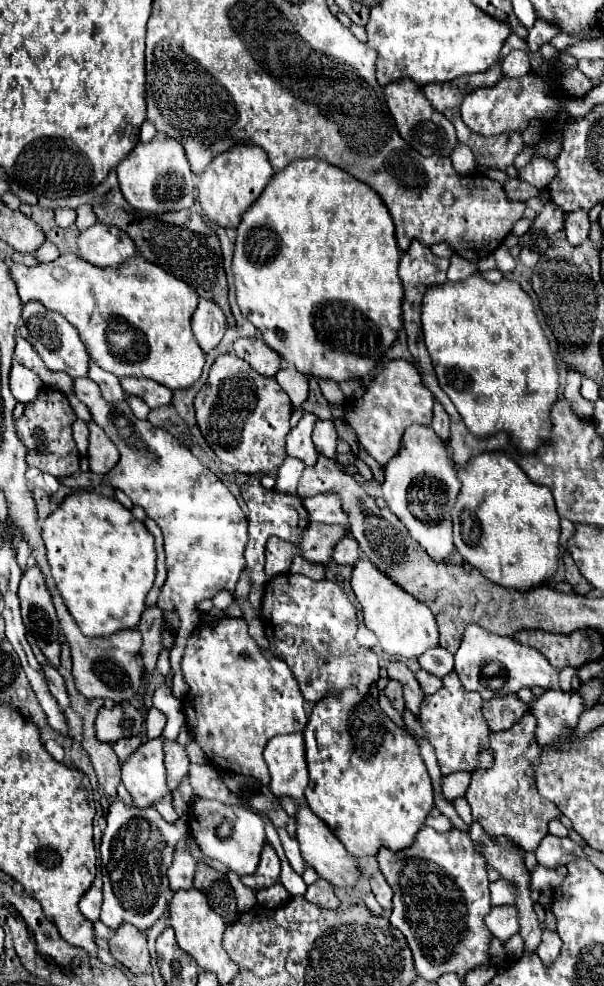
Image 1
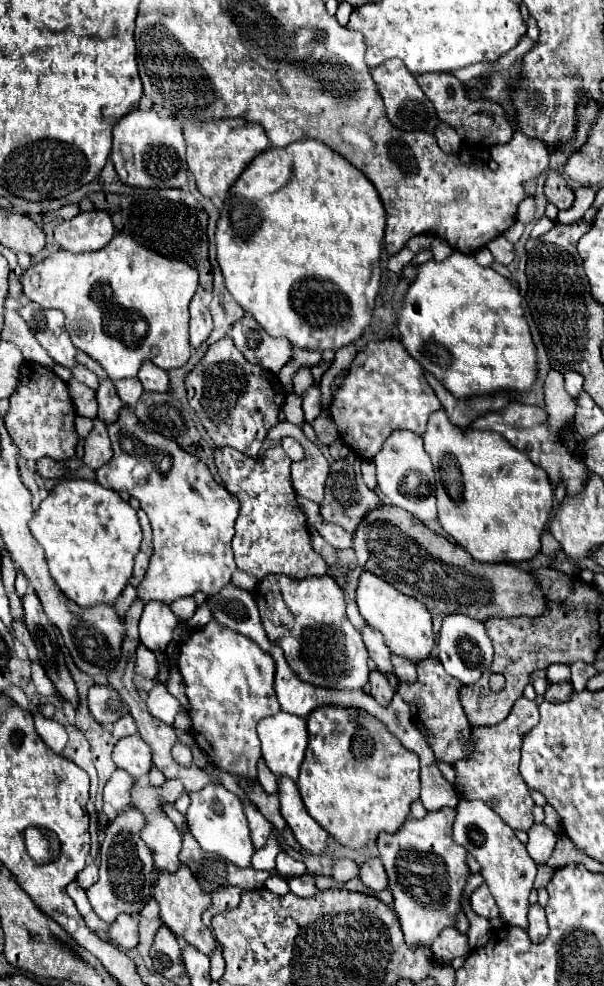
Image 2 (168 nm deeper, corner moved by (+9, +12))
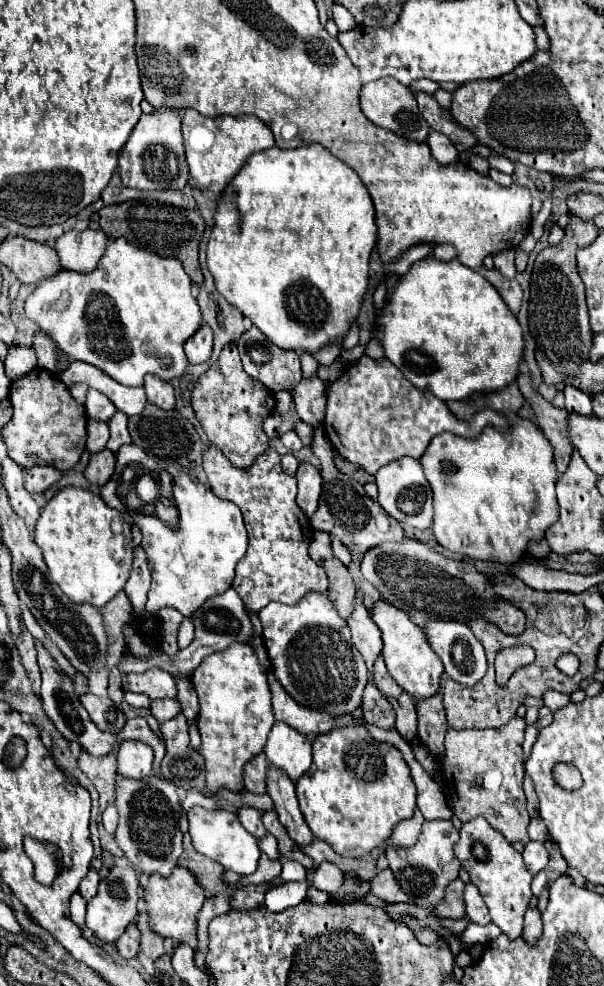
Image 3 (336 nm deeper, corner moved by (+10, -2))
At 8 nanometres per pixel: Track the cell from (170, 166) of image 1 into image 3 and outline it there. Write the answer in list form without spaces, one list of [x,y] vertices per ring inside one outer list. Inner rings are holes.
[[[160,109],[140,117],[118,155],[118,173],[124,187],[140,191],[182,191],[188,185],[180,121],[182,117],[170,109]]]

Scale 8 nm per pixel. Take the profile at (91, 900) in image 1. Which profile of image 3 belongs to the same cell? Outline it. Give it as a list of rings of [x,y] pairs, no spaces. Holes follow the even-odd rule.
[[[90,869],[88,871],[88,875],[82,879],[82,883],[80,883],[80,895],[88,901],[88,899],[92,899],[94,895],[96,895],[96,891],[98,891],[98,883],[100,883],[100,877],[98,877],[98,873],[94,871],[94,869]]]

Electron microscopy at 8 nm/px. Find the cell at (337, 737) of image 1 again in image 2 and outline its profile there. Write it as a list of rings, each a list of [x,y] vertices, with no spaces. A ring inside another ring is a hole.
[[[319,707],[307,717],[309,747],[297,779],[309,815],[341,845],[359,849],[375,841],[381,831],[395,833],[409,817],[409,805],[419,799],[419,759],[405,749],[387,727],[365,711],[345,707]]]

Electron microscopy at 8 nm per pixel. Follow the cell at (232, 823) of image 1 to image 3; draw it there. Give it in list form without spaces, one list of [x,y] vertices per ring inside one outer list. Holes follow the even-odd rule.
[[[192,807],[188,811],[188,823],[190,823],[192,845],[198,853],[220,863],[226,871],[234,871],[234,873],[240,873],[240,875],[250,875],[250,873],[256,871],[258,859],[260,859],[258,839],[254,839],[254,835],[250,835],[242,827],[236,813],[226,811],[226,809],[208,811],[204,807]]]

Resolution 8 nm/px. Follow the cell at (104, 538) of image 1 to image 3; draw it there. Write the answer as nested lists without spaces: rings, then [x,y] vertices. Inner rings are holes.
[[[80,487],[58,491],[42,509],[34,531],[34,543],[44,553],[52,581],[70,601],[78,605],[88,603],[100,609],[114,599],[130,579],[134,561],[132,533],[126,521],[122,521],[120,533],[112,529],[112,521],[118,515],[120,511],[110,507],[98,493]]]

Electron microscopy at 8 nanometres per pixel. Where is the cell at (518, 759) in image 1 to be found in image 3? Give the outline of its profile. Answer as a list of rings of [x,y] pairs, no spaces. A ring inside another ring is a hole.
[[[514,717],[500,729],[448,729],[446,757],[442,761],[442,791],[454,815],[464,823],[474,817],[484,817],[498,829],[510,843],[520,841],[526,845],[530,815],[526,811],[526,797],[522,791],[524,781],[524,741],[526,719]]]

